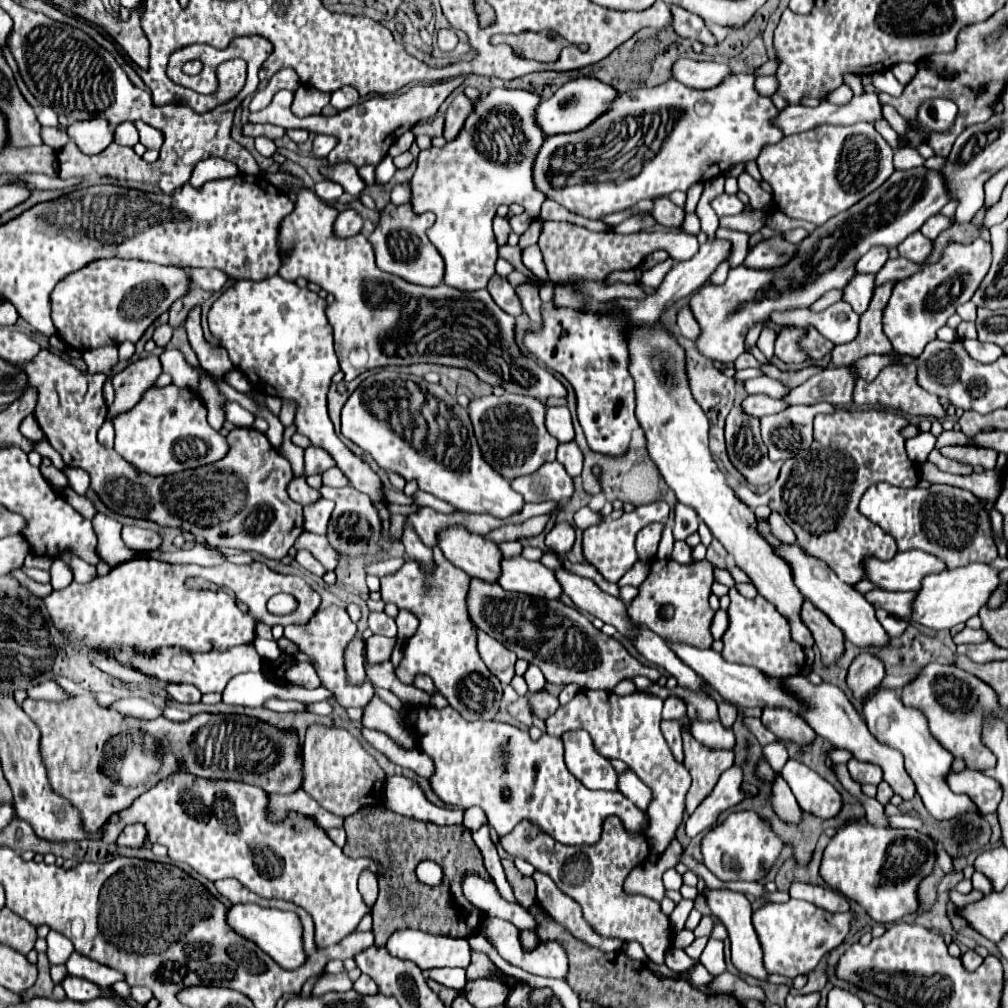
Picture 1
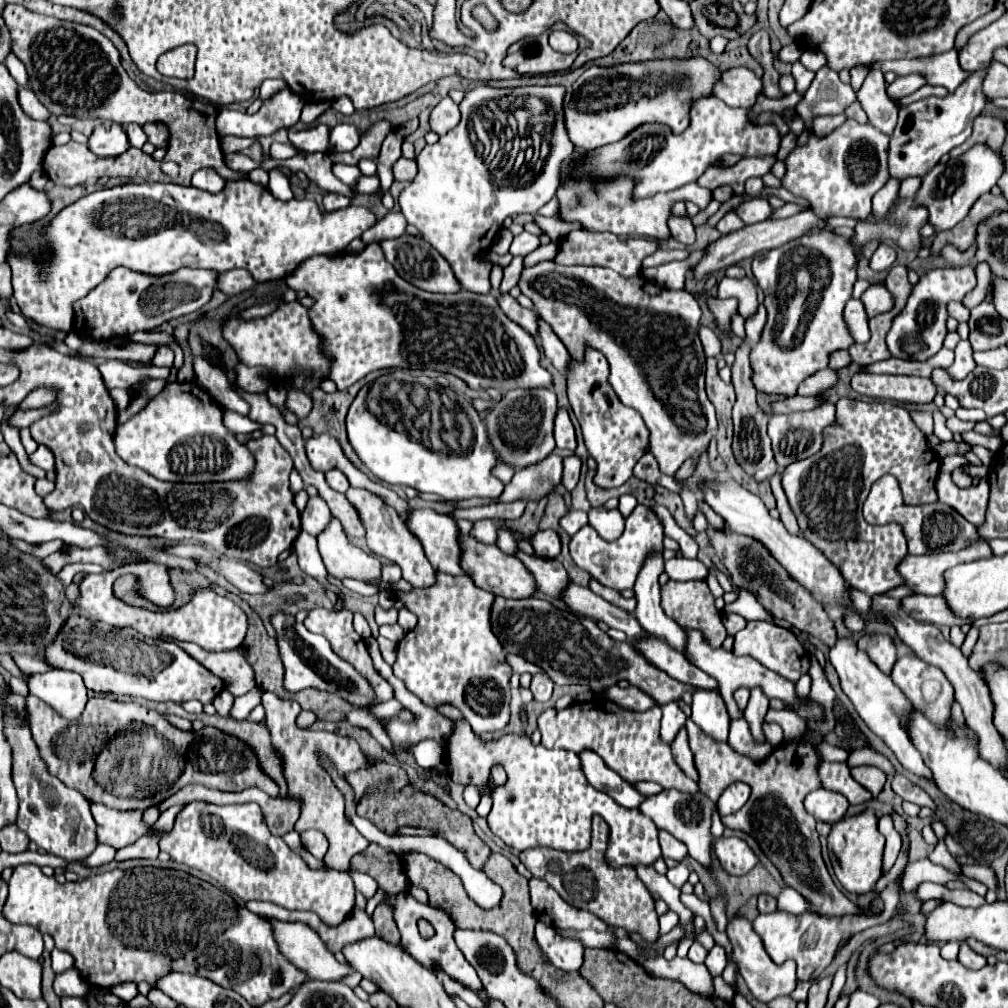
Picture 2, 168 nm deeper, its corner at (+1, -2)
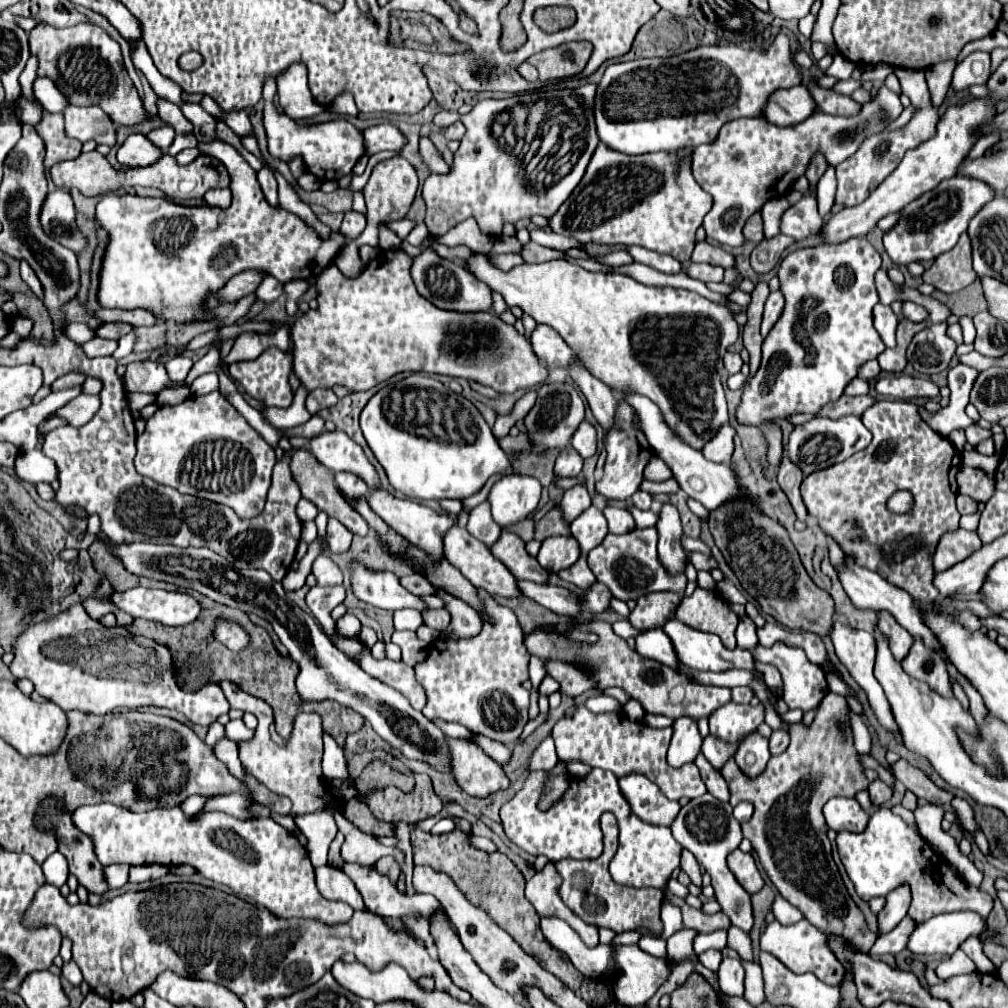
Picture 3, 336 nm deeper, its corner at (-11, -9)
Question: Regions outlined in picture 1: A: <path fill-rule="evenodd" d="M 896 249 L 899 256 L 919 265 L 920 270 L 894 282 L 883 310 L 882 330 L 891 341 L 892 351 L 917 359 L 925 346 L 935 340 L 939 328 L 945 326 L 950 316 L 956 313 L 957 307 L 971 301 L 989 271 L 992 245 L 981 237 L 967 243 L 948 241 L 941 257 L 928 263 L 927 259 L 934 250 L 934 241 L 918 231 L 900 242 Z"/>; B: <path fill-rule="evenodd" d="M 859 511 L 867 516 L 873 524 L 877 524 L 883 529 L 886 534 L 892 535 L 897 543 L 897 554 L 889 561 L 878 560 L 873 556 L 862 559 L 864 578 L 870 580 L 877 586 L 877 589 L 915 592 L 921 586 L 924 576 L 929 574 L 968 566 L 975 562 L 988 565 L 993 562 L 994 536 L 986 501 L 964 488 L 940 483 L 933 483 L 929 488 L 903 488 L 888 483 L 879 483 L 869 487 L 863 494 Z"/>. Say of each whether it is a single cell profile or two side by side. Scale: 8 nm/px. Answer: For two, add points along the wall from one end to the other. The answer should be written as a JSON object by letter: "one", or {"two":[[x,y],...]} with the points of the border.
{"A":"one","B":{"two":[[898,551],[913,548],[920,549],[938,557],[946,568]]}}

